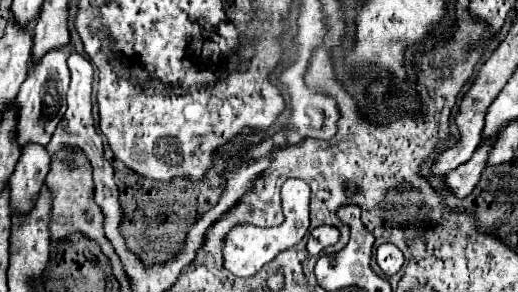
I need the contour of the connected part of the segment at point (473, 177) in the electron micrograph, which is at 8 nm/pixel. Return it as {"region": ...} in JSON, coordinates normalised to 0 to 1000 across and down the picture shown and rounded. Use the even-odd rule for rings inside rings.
{"region":[[[944,479],[940,493],[929,493],[917,514],[917,527],[913,527],[913,541],[905,555],[898,555],[894,568],[867,589],[867,603],[859,610],[859,644],[871,651],[890,685],[902,678],[917,651],[917,637],[921,637],[921,623],[929,610],[929,589],[936,582],[940,527],[952,507],[952,493],[956,493],[956,479]]]}

